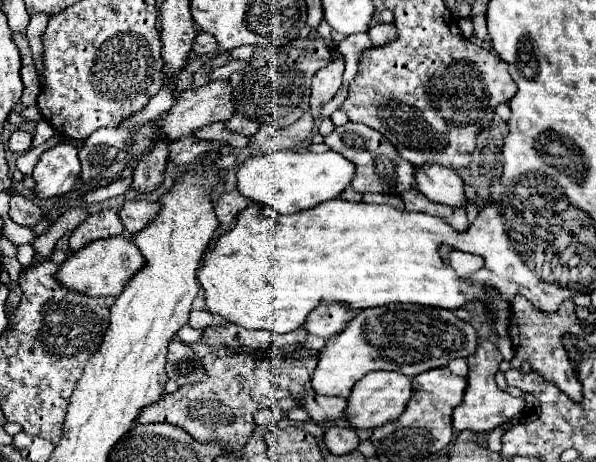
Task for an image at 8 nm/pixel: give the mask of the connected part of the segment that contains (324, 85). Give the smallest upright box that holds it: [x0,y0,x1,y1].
[311,46,345,118]

